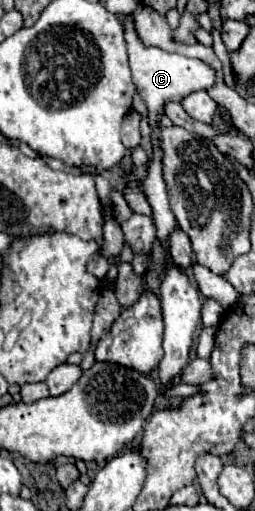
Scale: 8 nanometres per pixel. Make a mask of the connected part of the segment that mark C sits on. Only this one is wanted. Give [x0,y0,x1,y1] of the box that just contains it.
[124,16,214,122]

